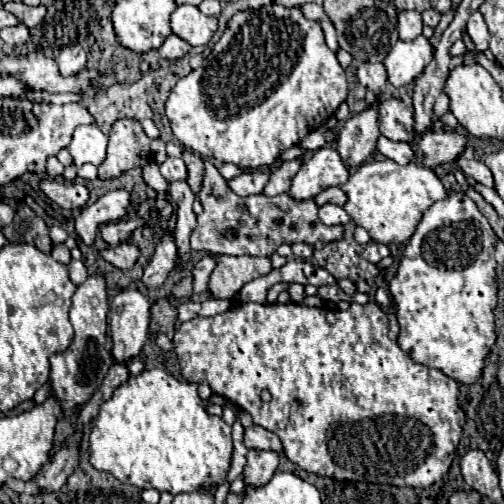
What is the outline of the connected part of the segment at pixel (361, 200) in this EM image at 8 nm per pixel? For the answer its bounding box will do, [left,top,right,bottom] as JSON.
[340,160,448,244]

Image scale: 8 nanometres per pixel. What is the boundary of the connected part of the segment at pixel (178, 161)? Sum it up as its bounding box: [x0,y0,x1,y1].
[160,158,188,182]

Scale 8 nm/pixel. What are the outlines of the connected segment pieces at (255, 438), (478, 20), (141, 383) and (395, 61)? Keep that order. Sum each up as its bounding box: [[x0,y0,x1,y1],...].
[[244,426,282,454],[466,12,490,52],[90,368,232,496],[384,36,432,88]]

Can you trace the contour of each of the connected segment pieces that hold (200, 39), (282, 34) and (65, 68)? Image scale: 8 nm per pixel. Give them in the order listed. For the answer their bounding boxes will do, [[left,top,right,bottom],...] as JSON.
[[170,4,218,46],[164,4,348,170],[56,46,86,76]]

